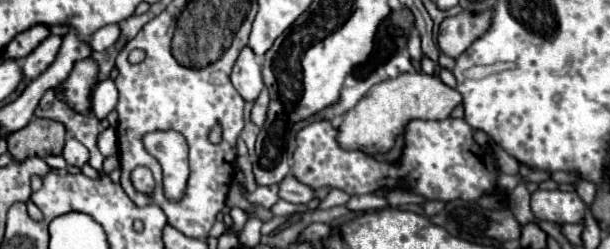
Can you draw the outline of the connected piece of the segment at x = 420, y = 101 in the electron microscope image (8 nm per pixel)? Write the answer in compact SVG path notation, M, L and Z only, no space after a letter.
M401 73L395 79L381 81L373 85L367 95L347 111L343 123L339 125L339 143L345 149L363 149L365 153L385 153L393 147L395 137L403 131L405 123L411 119L445 119L461 103L459 91L445 85L439 75L427 73Z

